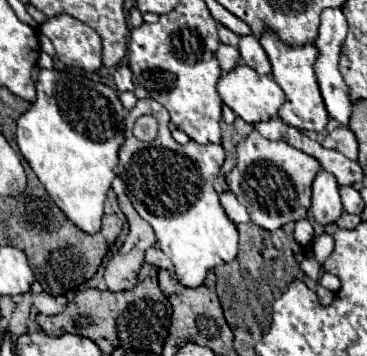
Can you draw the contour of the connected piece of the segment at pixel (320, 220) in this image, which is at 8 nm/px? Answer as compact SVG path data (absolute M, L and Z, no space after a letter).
M319 172L313 182L313 198L311 198L311 212L317 224L329 226L337 222L343 214L343 204L339 198L339 184L335 176L327 172Z

